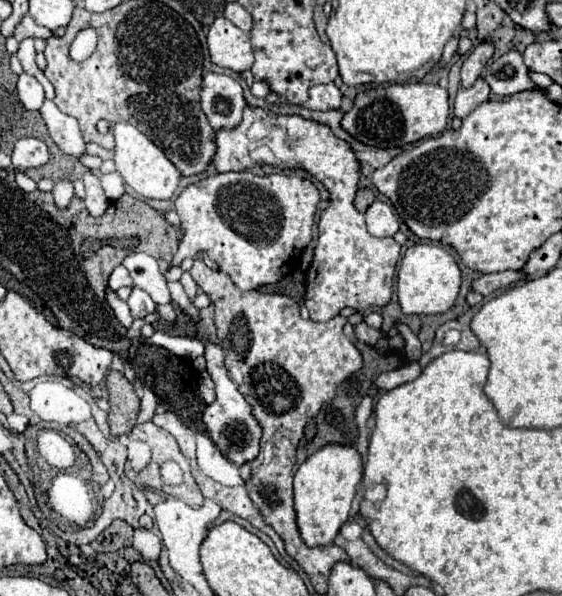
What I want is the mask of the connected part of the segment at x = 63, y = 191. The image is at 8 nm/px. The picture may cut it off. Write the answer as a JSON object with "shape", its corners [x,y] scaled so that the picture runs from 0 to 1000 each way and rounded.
{"shape":[[[101,302],[98,305],[98,315],[94,315],[94,332],[98,332],[98,342],[105,349],[119,349],[123,336],[130,332],[130,309],[126,302]]]}

